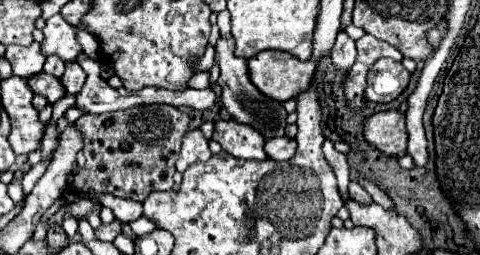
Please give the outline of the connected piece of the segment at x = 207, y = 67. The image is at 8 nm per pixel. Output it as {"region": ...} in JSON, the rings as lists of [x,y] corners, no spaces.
{"region":[[[207,47],[207,51],[203,53],[203,57],[191,61],[191,65],[195,67],[193,73],[199,73],[199,71],[211,71],[211,67],[215,65],[215,61],[213,61],[213,47]]]}

